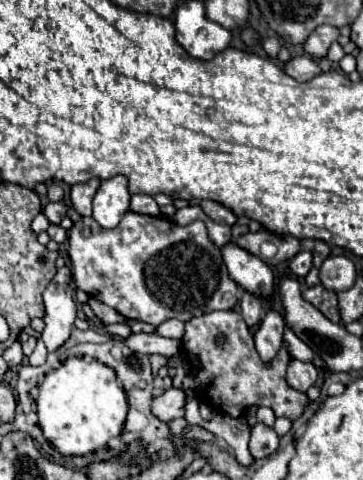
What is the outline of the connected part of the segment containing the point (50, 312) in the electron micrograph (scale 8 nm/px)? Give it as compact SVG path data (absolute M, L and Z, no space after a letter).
M61 267L49 287L43 293L45 301L45 329L43 329L43 341L47 351L57 351L71 335L73 323L77 317L77 301L75 301L75 289L71 285L71 271L67 267Z

